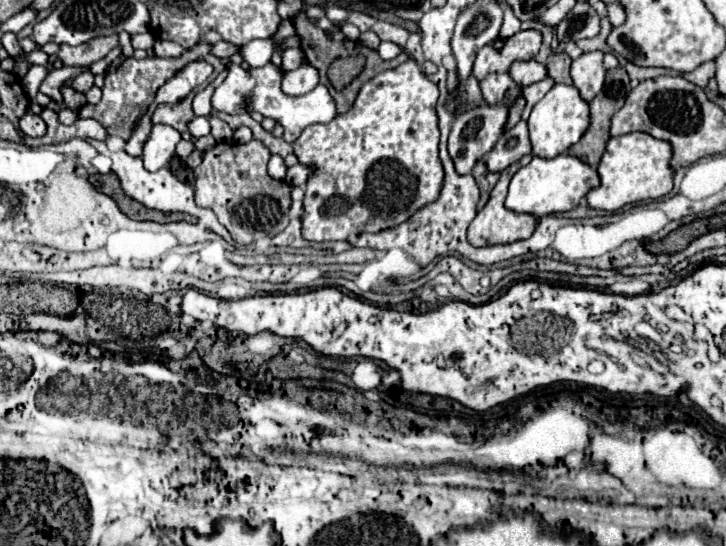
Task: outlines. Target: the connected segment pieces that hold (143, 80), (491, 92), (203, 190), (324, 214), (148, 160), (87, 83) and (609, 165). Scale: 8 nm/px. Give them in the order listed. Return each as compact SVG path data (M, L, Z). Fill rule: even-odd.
M198 42L196 46L192 46L190 50L186 50L178 58L160 58L160 56L146 56L144 60L126 58L118 66L116 72L106 74L106 84L102 88L102 100L100 100L100 104L96 104L96 106L90 106L90 104L82 106L78 110L78 118L94 118L94 120L98 120L106 128L106 132L110 136L120 136L120 138L128 140L130 130L132 130L132 124L138 120L138 118L128 118L128 114L134 116L134 114L144 112L146 106L150 104L152 96L156 94L156 88L164 80L168 80L170 76L174 76L184 64L188 64L192 60L198 60L198 58L208 60L214 66L214 72L212 74L216 74L216 76L226 68L226 64L218 56L212 54L212 44L208 44L208 42Z
M506 72L506 74L488 74L482 82L480 82L480 88L482 88L482 94L486 98L486 102L490 106L496 106L496 104L504 104L508 100L508 90L512 90L516 84L512 80L512 76Z
M250 140L248 144L218 142L212 150L204 152L202 164L194 168L196 204L210 208L238 244L274 238L288 226L292 186L284 180L270 178L266 170L268 160L270 152L258 140Z
M414 60L384 70L362 84L352 108L327 124L306 127L294 142L294 154L302 164L314 164L318 170L310 176L304 196L302 236L306 240L348 240L360 232L380 232L408 220L424 204L436 200L444 176L438 158L438 128L434 104L438 86L426 78Z
M154 124L142 148L144 168L148 172L156 172L160 166L164 166L174 156L174 148L178 142L180 142L178 130L168 128L164 124Z
M82 72L72 80L72 88L78 92L88 92L94 86L94 74L92 72Z
M630 132L618 138L610 138L598 164L602 184L588 192L586 200L596 210L614 212L626 204L640 200L656 200L672 190L672 146L664 140L656 140L646 132Z

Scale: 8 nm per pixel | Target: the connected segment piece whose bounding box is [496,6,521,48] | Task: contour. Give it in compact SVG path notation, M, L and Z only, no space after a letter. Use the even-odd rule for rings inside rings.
M504 6L502 30L500 30L500 36L498 36L498 40L496 40L496 48L500 48L500 46L502 46L502 42L500 42L502 38L514 35L520 30L520 27L521 22L516 18L516 16L514 16L512 8L510 8L510 6Z

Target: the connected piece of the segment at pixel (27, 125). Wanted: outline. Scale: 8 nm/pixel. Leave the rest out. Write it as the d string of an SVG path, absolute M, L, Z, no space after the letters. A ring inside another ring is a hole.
M26 112L20 118L20 130L22 130L22 134L36 138L36 136L44 136L46 134L46 124L44 124L44 120L40 116Z

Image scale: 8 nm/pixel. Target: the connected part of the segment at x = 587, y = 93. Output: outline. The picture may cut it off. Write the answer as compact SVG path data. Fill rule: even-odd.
M584 52L580 58L572 62L572 80L574 86L578 88L580 96L590 102L602 90L604 84L604 64L602 64L604 54L602 52Z

